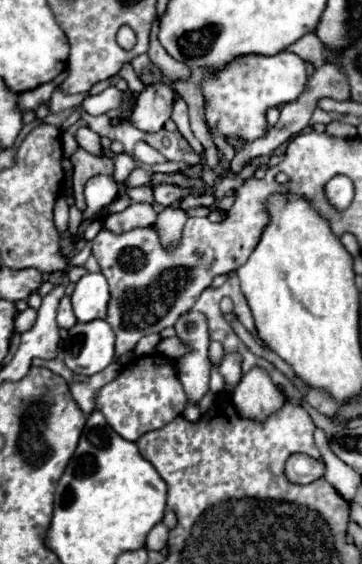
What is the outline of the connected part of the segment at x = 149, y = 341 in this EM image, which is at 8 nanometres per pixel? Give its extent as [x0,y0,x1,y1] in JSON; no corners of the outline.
[134,335,160,357]

